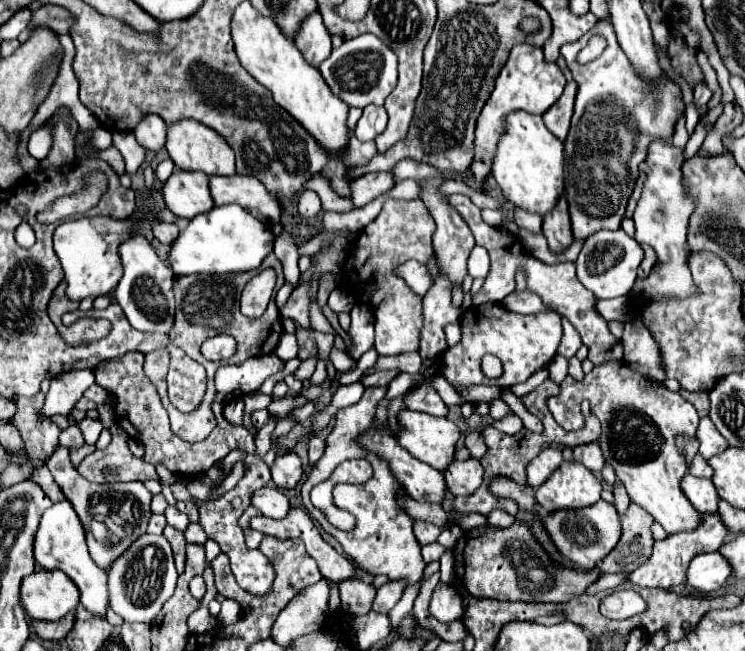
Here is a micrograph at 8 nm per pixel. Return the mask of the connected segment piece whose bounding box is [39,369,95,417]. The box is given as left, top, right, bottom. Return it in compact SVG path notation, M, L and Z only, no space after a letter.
M75 369L55 375L51 379L51 387L39 415L43 417L53 417L57 413L69 415L69 411L81 399L85 389L91 387L93 383L95 383L95 375L91 369Z

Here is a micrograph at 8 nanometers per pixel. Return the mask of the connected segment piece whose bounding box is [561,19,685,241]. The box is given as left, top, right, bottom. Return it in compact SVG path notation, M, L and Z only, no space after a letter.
M601 19L595 29L589 31L591 35L603 35L607 39L607 49L603 55L591 63L577 63L577 53L587 45L591 35L583 35L581 39L573 43L565 43L561 47L561 55L567 63L567 67L573 73L573 79L579 85L577 99L575 99L575 113L571 119L571 129L565 139L565 197L569 203L569 215L571 215L571 229L575 241L585 241L593 233L601 229L619 229L621 219L629 201L629 195L635 185L635 177L639 173L639 163L647 155L647 145L655 137L667 137L673 135L673 125L677 121L679 111L685 111L685 103L681 101L681 89L667 77L663 83L663 89L659 93L647 89L639 77L635 77L635 71L631 69L631 63L627 61L625 53L619 49L615 31L611 21Z

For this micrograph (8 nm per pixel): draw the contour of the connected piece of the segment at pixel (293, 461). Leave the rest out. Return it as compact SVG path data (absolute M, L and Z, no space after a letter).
M295 453L281 455L271 465L271 477L277 483L277 487L295 487L301 481L301 475L301 459Z

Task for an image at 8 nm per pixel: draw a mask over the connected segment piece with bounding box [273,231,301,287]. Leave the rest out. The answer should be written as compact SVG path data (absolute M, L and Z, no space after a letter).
M283 231L281 235L275 237L275 247L273 247L275 255L283 261L283 271L285 271L285 281L291 283L293 287L297 287L301 271L297 267L297 259L299 259L299 251L297 251L297 243L291 237L291 233Z

